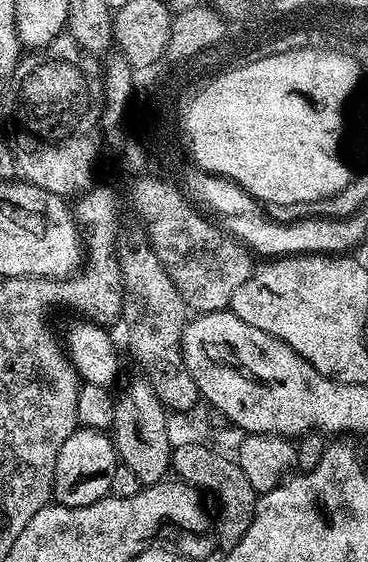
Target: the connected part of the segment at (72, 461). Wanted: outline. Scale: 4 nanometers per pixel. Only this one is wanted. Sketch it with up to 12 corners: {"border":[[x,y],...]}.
{"border":[[75,428],[58,443],[51,485],[58,505],[111,494],[110,433]]}

